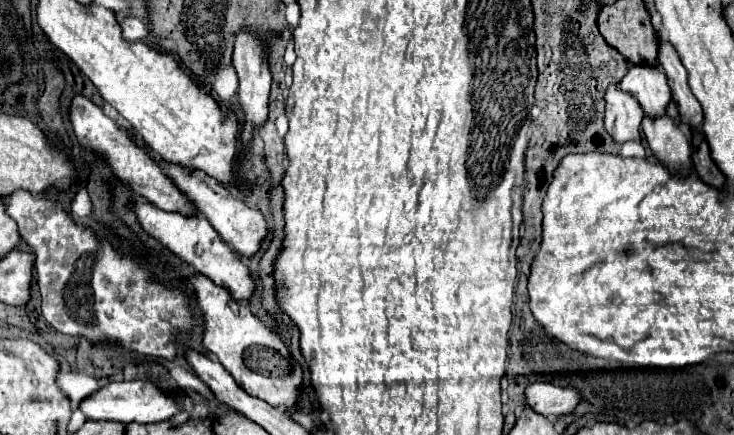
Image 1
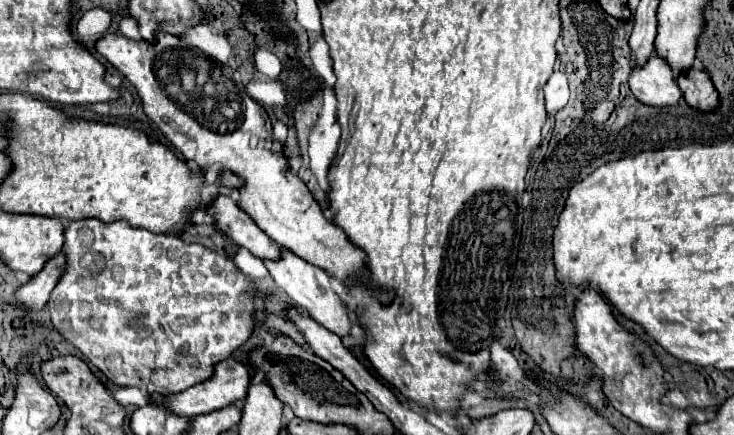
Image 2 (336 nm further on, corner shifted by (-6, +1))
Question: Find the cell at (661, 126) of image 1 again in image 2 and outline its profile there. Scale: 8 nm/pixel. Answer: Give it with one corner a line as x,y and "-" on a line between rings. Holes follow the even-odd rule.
656,53
644,65
634,65
628,79
634,97
646,105
666,107
682,99
682,91
670,65

